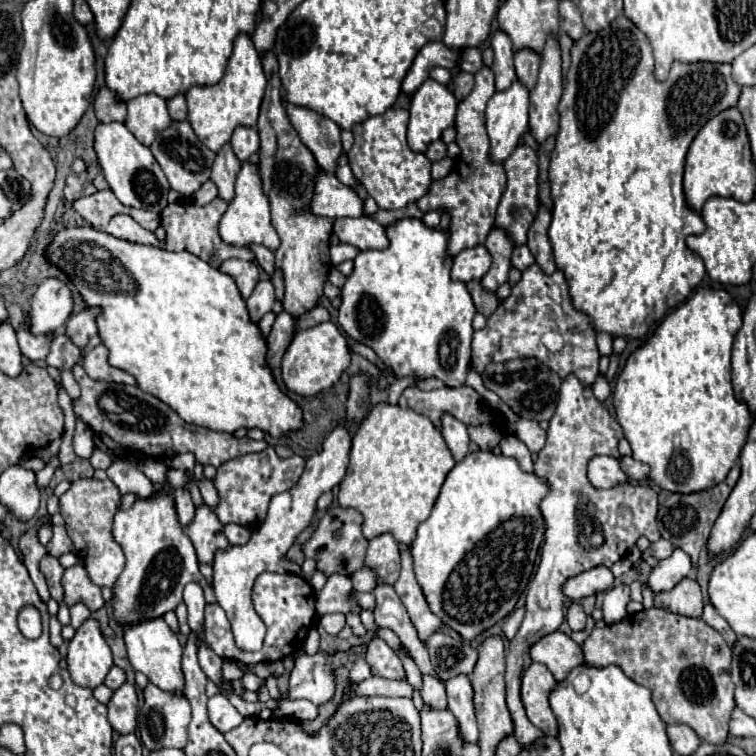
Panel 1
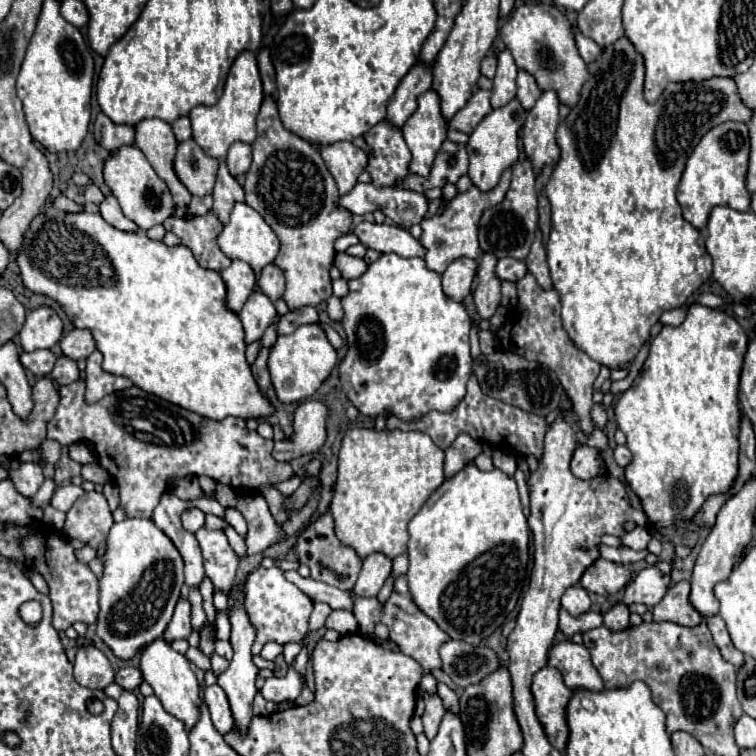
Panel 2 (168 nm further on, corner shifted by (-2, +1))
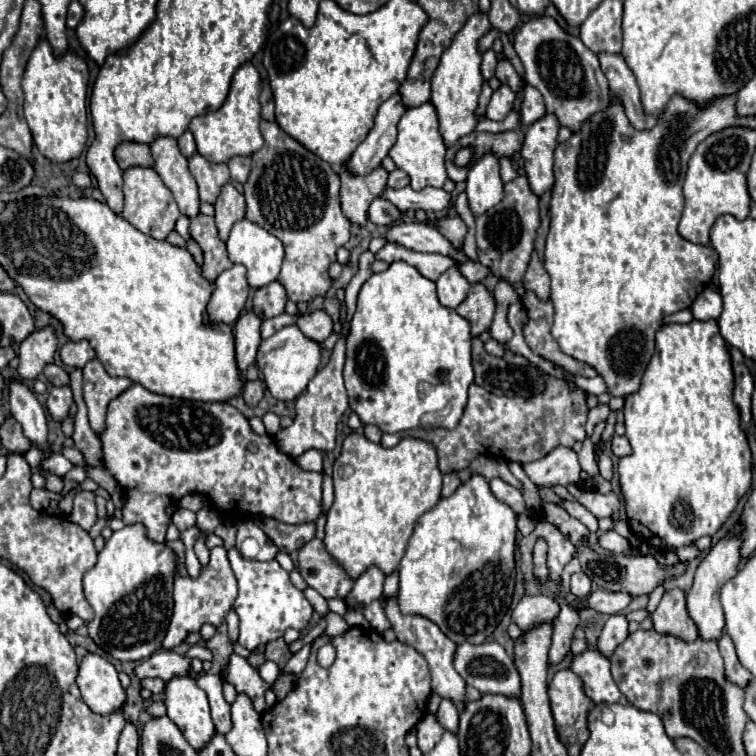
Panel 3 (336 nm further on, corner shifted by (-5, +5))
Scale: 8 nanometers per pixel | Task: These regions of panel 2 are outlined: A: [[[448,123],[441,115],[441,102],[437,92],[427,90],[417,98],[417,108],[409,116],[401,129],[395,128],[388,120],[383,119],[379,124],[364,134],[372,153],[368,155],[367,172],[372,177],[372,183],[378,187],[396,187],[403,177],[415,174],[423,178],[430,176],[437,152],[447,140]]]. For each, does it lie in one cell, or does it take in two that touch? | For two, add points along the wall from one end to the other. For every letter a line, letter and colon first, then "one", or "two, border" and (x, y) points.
A: two, border (400, 129), (411, 156), (407, 169), (410, 173)

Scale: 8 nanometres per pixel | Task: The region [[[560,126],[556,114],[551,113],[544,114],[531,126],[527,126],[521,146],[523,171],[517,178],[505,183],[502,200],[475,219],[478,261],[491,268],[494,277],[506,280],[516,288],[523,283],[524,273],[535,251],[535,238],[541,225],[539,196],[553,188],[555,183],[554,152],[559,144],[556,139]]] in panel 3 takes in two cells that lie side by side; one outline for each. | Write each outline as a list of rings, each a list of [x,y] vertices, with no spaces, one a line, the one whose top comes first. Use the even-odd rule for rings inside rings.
[[[546,113],[524,130],[521,166],[524,164],[522,170],[528,176],[530,188],[538,196],[553,188],[555,183],[554,152],[559,144],[556,139],[560,126],[556,114]]]
[[[520,171],[517,178],[505,183],[502,200],[476,217],[475,221],[478,261],[491,268],[494,277],[506,280],[517,288],[523,283],[524,273],[535,251],[537,230],[541,225],[539,196],[530,188],[526,173]]]

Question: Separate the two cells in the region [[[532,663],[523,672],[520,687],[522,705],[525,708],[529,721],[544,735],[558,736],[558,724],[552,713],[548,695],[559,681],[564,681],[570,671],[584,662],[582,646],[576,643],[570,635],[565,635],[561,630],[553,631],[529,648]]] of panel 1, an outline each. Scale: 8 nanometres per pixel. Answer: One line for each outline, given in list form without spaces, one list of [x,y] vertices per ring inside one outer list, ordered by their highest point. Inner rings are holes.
[[[561,630],[553,631],[529,648],[532,662],[541,663],[556,681],[564,681],[570,671],[584,662],[582,646]]]
[[[532,662],[523,672],[520,687],[522,705],[529,721],[544,735],[558,736],[558,724],[552,713],[548,695],[558,681],[545,665]]]

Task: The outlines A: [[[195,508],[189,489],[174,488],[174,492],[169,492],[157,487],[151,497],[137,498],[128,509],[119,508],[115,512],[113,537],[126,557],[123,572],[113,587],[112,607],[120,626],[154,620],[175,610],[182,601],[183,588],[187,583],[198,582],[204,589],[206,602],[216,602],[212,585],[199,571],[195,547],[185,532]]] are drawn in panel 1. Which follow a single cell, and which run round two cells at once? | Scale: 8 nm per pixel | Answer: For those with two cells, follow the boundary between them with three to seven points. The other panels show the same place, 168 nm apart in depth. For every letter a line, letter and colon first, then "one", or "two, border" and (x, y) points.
A: two, border (172, 492), (178, 523), (184, 531)

